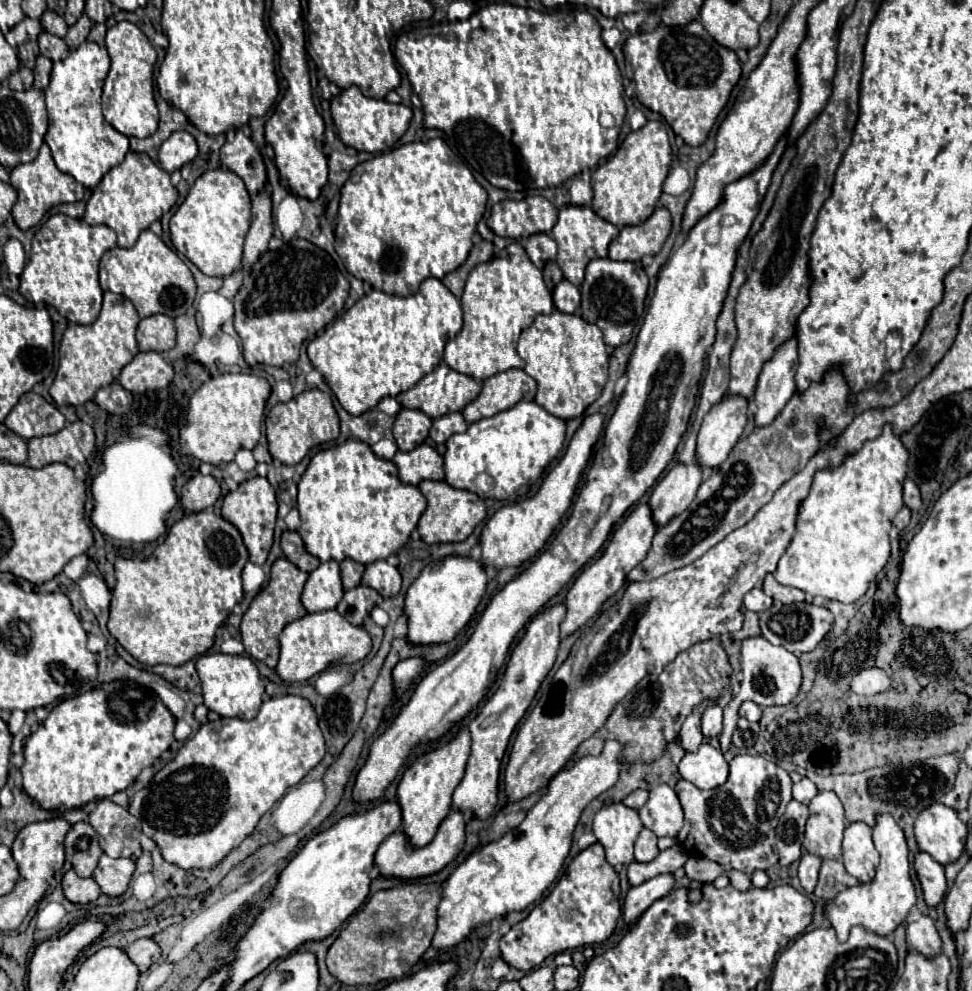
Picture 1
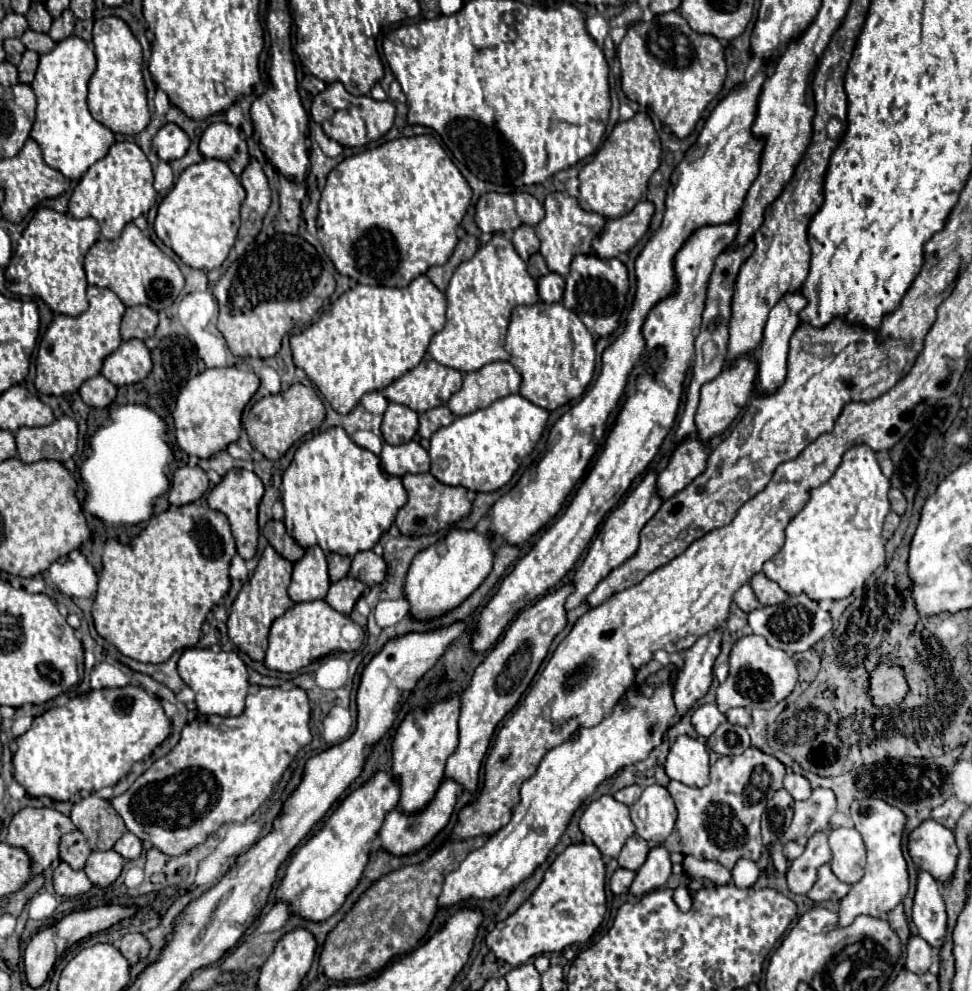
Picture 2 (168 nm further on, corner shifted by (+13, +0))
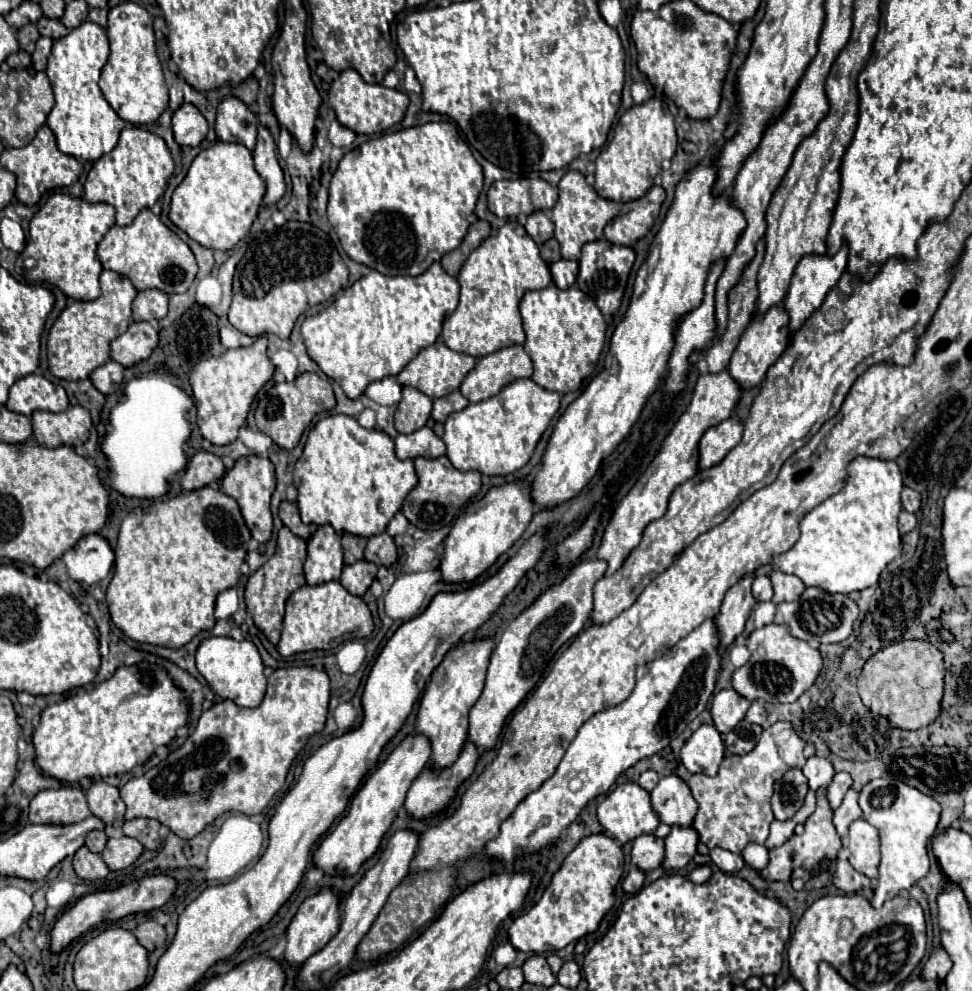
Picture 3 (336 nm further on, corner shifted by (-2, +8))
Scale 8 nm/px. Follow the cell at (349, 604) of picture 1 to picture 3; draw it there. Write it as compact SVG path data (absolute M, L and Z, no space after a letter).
M365 559L359 561L359 563L353 563L353 565L347 565L343 569L343 575L339 579L339 583L351 593L351 595L357 595L357 597L363 597L365 591L371 587L373 579L377 577L377 567L375 563L367 563Z

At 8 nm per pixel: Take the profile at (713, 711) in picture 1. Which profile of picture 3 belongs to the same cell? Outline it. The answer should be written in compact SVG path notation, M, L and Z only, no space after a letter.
M723 689L713 697L711 703L711 717L715 721L715 727L719 733L731 731L747 713L749 701L743 699L735 689Z

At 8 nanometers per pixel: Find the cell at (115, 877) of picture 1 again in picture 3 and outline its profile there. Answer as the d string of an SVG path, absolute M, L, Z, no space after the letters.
M119 837L109 839L105 851L101 853L103 861L111 871L121 871L137 861L137 857L143 853L143 845L133 837Z

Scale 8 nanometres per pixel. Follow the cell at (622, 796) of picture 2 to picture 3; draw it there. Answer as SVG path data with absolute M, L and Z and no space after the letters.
M645 771L641 777L639 777L639 781L637 781L637 785L639 787L643 787L645 791L653 791L653 787L659 783L659 775L655 773L655 771Z

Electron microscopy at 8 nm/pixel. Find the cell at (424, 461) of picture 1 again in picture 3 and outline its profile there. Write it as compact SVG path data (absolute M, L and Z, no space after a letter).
M421 427L409 435L397 435L395 453L399 459L441 457L445 455L445 443L429 427Z

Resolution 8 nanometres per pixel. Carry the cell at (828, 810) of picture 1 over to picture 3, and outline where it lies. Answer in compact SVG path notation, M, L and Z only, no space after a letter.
M835 773L831 785L827 787L827 793L825 793L827 801L829 801L829 807L833 811L841 805L841 801L843 801L845 793L849 791L849 787L851 787L851 775L847 775L847 773Z

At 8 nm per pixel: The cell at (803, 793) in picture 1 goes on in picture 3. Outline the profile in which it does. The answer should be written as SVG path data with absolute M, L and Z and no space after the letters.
M815 755L815 757L807 759L807 763L803 767L803 775L807 777L811 791L817 791L817 789L827 787L831 783L835 771L827 759L821 759Z

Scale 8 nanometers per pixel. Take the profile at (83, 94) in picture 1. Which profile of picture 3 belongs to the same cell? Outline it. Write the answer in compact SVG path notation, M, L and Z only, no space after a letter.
M85 21L79 27L71 29L63 39L57 39L53 43L53 51L45 69L55 93L55 107L47 117L47 125L57 137L59 151L75 157L81 163L95 163L101 155L109 153L117 145L119 133L125 127L125 121L117 117L97 85L107 57L109 41L105 29L91 21Z

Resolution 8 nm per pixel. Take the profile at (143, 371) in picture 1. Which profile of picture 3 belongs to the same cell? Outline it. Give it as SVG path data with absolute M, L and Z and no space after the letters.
M131 323L131 327L111 343L111 359L123 367L133 367L147 361L159 343L157 329L151 323Z

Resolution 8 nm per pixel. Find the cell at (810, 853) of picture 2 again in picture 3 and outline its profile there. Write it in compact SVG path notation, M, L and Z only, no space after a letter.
M847 791L841 807L833 813L833 825L839 833L839 837L845 841L847 839L847 827L857 819L861 817L861 811L859 811L859 805L857 805L857 791Z

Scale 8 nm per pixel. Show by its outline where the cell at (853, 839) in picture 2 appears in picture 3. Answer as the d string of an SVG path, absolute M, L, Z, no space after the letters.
M857 819L849 825L847 847L851 851L849 863L869 879L877 879L879 867L879 833L865 819Z

